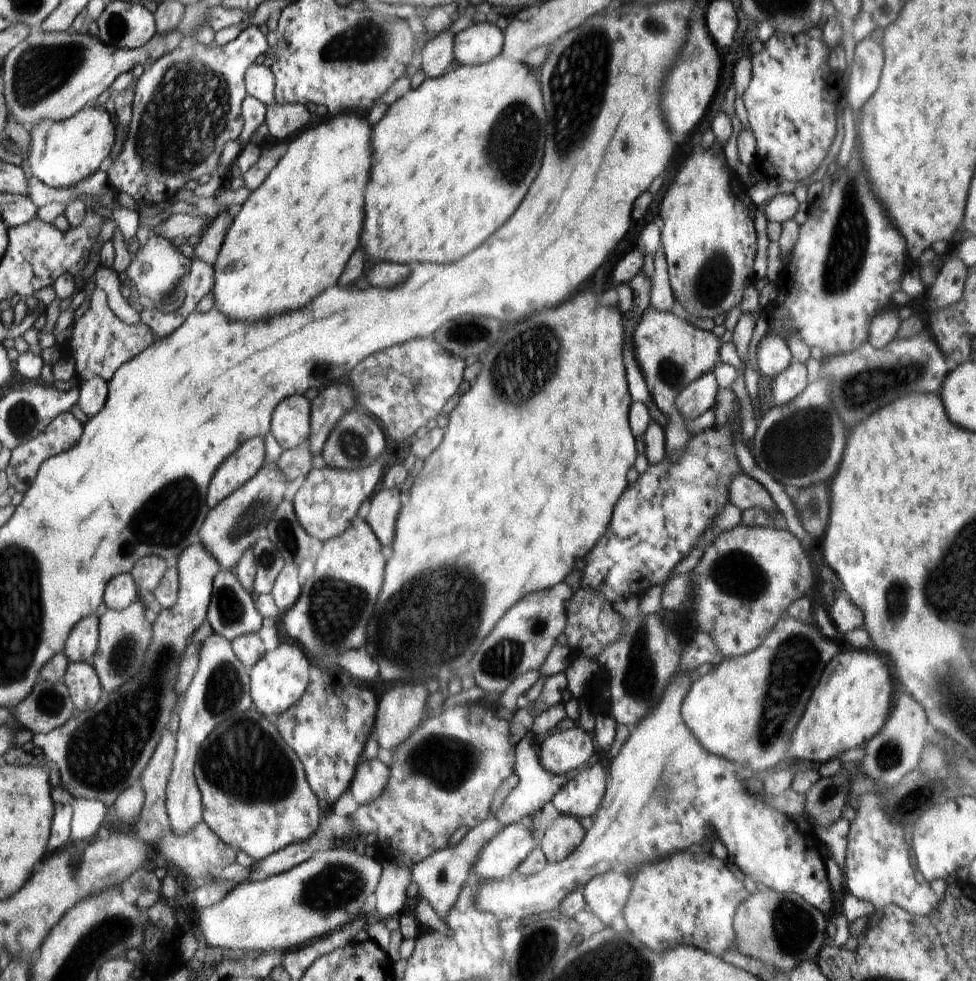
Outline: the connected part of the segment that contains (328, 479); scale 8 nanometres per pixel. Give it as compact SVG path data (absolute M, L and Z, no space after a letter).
M373 462L367 467L354 470L338 469L336 467L313 468L306 478L306 482L294 496L294 512L301 527L320 541L335 539L347 531L350 518L356 516L360 504L372 496L376 484L381 482L382 466L380 462Z

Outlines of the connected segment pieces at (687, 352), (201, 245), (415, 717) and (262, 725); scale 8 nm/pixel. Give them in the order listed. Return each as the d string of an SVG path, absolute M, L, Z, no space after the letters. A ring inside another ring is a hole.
M649 305L635 322L631 339L633 355L638 368L644 375L651 400L663 415L668 414L673 418L665 430L666 454L672 461L676 461L677 457L680 457L687 448L693 435L684 417L675 413L676 397L681 390L686 388L687 384L716 368L719 364L719 350L722 341L712 331L699 329L690 324L688 320L674 315L672 311L659 311L652 305Z
M241 205L226 207L215 216L215 219L202 232L200 242L194 246L194 258L214 266L227 230L238 214L240 207Z
M425 684L418 686L392 686L390 690L386 690L386 694L380 700L380 710L376 715L375 739L380 748L390 748L390 750L399 747L400 743L406 742L414 729L417 729L424 714L424 706L426 706L429 691Z
M254 706L223 721L224 724L220 723L220 728L208 736L208 744L203 744L195 764L195 780L202 790L203 822L220 840L244 850L256 861L266 859L292 843L310 839L320 824L318 800L306 782L301 760L298 760L291 746L284 742L277 726L270 723Z

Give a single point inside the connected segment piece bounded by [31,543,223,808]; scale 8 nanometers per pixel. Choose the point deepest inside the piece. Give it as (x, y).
(100, 753)

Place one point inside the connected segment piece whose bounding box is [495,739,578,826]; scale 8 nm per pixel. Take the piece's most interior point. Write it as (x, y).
(536, 787)

